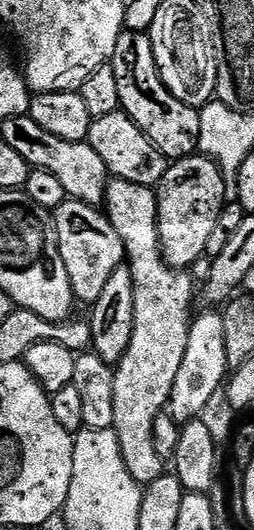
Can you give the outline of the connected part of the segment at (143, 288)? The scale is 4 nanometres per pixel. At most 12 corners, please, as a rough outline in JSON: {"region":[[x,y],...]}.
{"region":[[110,177],[135,332],[116,363],[119,452],[139,484],[167,473],[155,420],[187,349],[192,273],[161,251],[154,187]]}

